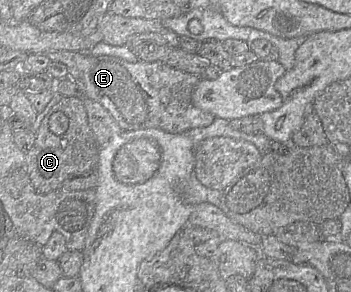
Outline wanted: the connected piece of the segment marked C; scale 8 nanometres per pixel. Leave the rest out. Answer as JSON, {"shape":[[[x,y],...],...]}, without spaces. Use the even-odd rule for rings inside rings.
{"shape":[[[62,96],[44,117],[36,132],[34,145],[26,153],[24,167],[34,189],[40,194],[47,194],[60,189],[69,176],[96,170],[100,149],[84,102],[77,97]]]}

